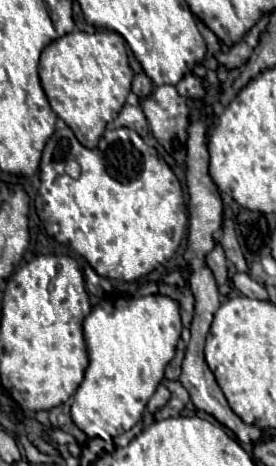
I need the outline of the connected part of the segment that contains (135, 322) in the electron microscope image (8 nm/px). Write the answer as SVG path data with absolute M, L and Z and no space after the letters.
M160 294L102 300L94 306L84 320L90 364L74 394L74 424L89 438L100 437L106 442L130 430L142 418L146 402L164 376L166 364L174 358L180 330L178 304Z

